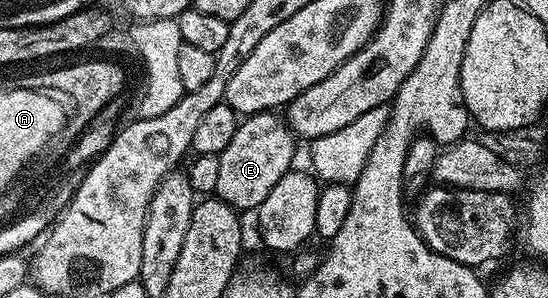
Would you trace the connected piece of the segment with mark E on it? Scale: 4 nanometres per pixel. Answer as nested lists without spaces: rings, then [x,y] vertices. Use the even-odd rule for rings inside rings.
[[[256,112],[242,121],[233,134],[233,139],[225,150],[219,153],[221,162],[217,177],[217,190],[214,195],[236,210],[251,208],[257,210],[265,198],[269,198],[269,190],[281,182],[286,172],[292,171],[295,160],[295,143],[297,137],[287,126],[282,115],[270,112]]]

